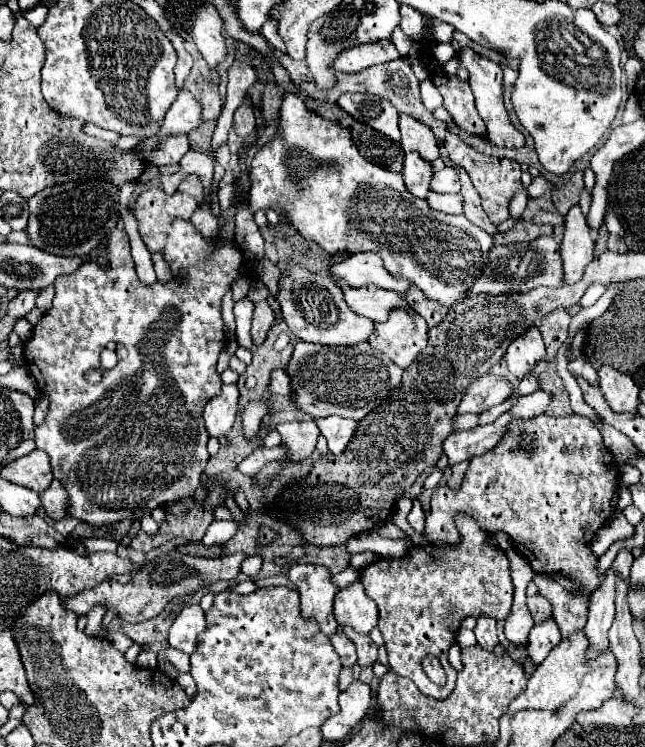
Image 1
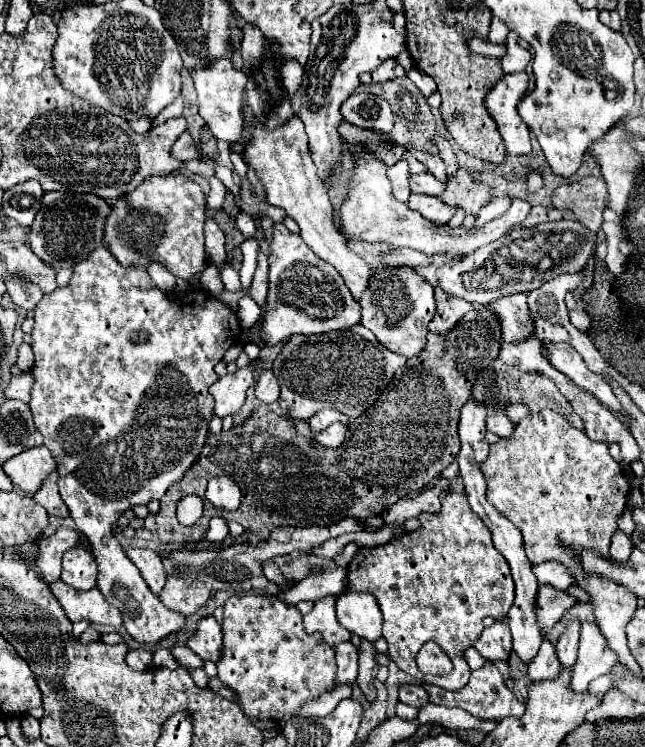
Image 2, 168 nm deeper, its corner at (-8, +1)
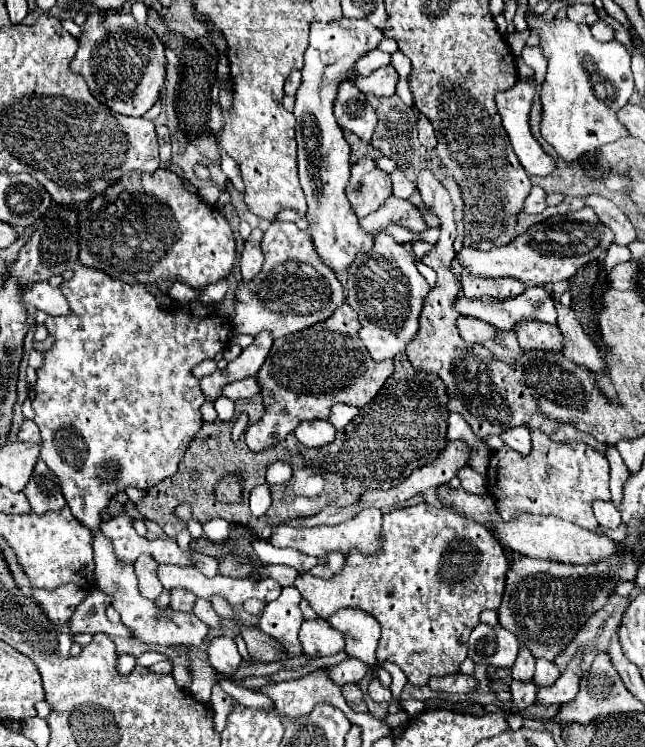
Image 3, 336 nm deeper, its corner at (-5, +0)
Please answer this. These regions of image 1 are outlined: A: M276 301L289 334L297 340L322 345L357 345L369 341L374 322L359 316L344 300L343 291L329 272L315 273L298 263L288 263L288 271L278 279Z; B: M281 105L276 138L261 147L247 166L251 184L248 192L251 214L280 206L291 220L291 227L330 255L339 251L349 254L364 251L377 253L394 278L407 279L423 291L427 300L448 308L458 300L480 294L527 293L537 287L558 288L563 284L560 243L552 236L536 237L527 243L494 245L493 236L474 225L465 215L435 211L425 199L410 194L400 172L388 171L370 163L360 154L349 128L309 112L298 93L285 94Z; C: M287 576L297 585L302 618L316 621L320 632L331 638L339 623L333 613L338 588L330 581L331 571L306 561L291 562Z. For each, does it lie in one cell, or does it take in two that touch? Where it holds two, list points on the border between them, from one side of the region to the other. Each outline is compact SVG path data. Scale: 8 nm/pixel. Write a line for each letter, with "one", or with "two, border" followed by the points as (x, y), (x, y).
A: one
B: two, border (493, 244), (478, 275), (464, 292), (465, 297)
C: one

